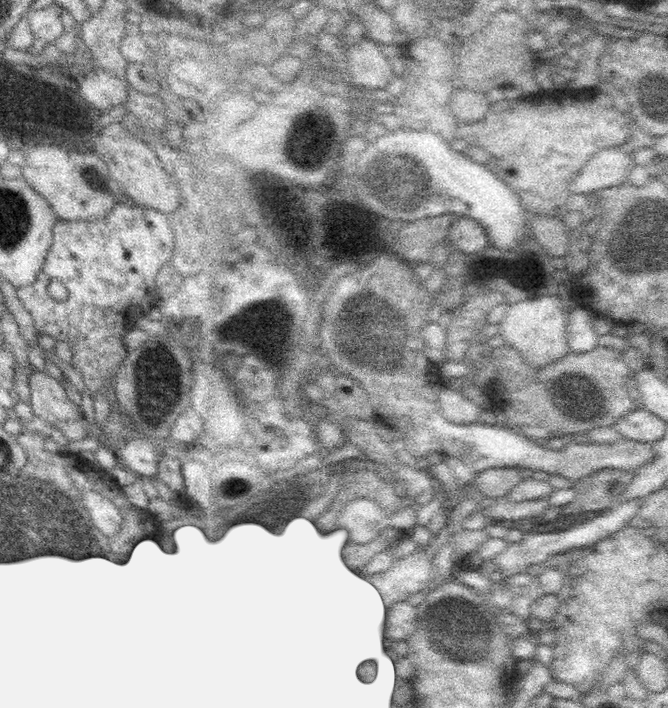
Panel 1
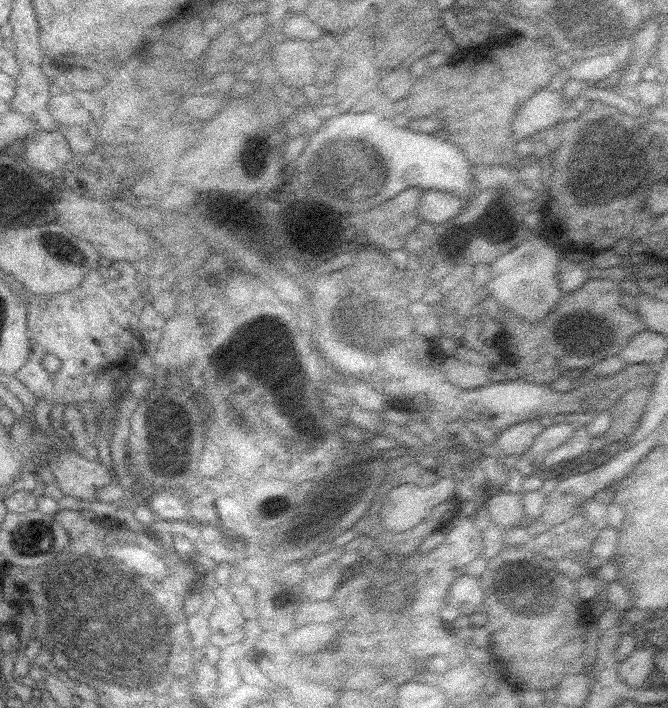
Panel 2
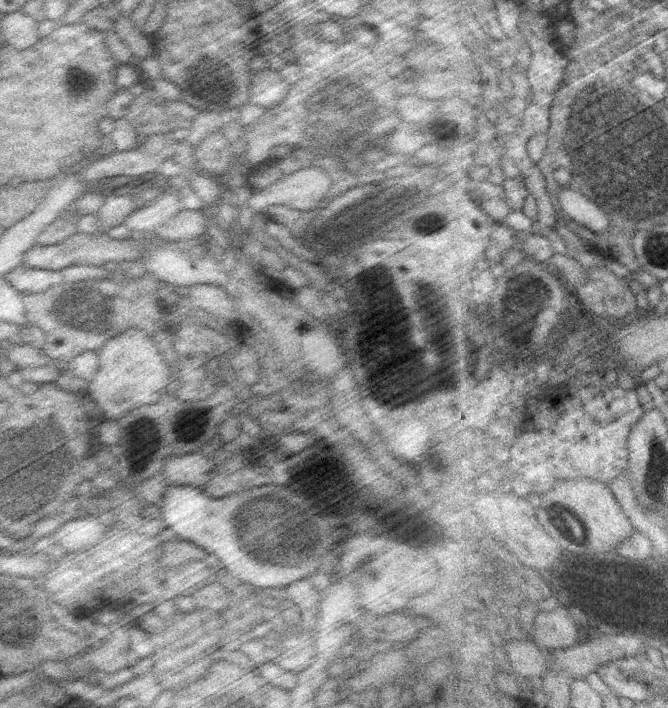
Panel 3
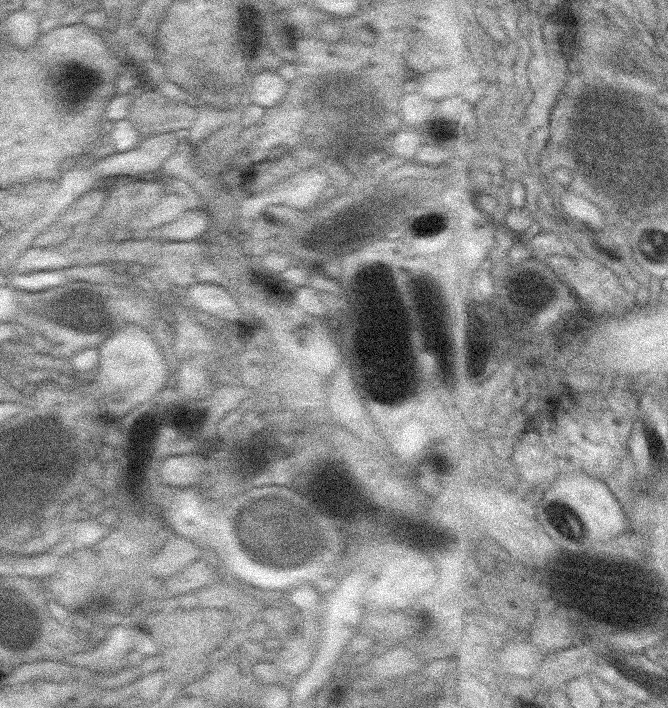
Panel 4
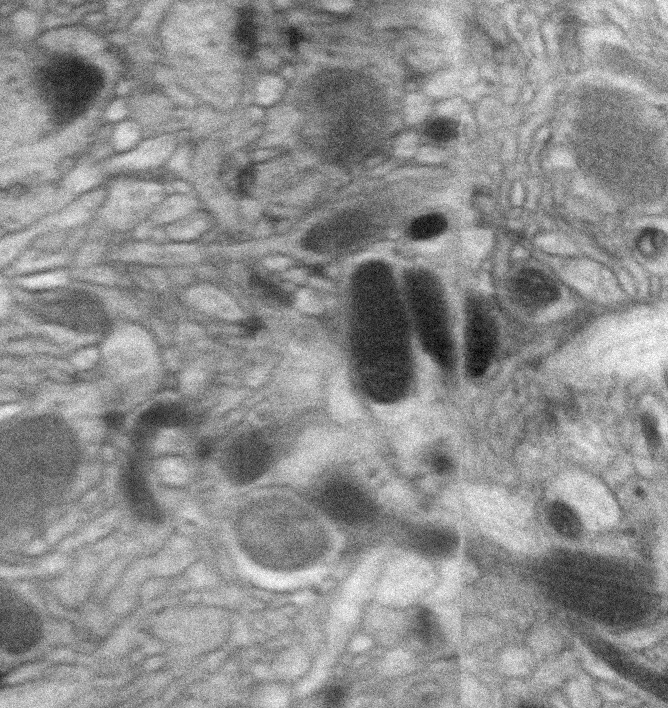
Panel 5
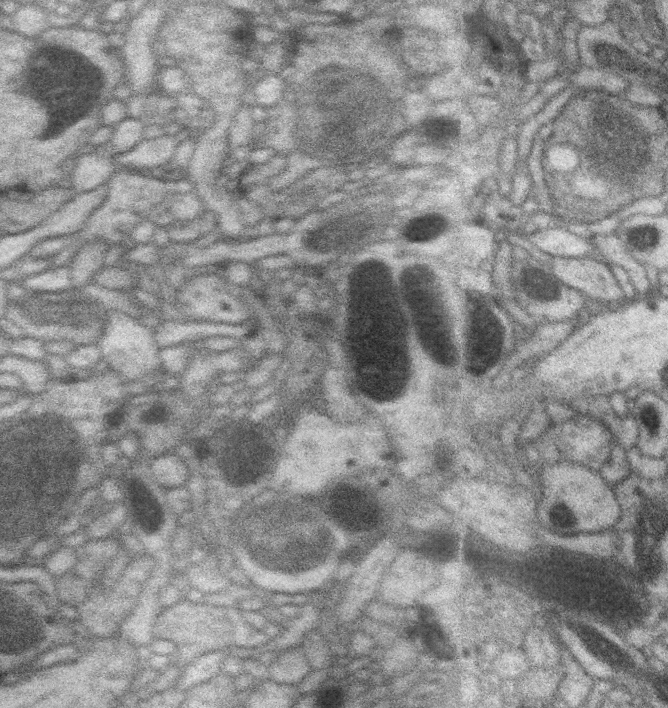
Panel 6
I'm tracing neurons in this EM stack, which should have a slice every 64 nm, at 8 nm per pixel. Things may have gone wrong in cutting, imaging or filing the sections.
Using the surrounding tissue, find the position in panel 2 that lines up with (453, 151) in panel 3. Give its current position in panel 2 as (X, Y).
(271, 581)

